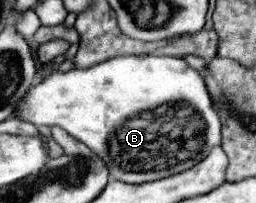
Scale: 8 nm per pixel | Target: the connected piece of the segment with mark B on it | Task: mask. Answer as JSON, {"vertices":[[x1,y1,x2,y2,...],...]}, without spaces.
{"vertices":[[117,56,85,70,55,70,51,76,37,82,29,96,21,100,17,116,35,126,59,126,67,130,109,164,113,180,127,184,159,180,193,168,193,164,199,164,213,146,221,144,221,120,213,108,205,78,183,58,169,56]]}

